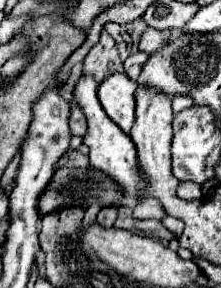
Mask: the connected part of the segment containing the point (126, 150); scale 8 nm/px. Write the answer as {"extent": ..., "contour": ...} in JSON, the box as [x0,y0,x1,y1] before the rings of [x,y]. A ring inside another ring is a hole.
{"extent":[74,75,144,197],"contour":[[[82,75],[78,81],[76,81],[76,87],[74,87],[74,99],[78,101],[84,117],[86,117],[86,135],[82,137],[82,143],[90,149],[90,163],[94,167],[98,167],[100,171],[104,171],[106,175],[110,175],[112,179],[116,179],[126,195],[132,195],[132,197],[138,197],[142,193],[142,187],[144,187],[144,179],[142,179],[142,173],[138,169],[138,157],[136,157],[136,147],[132,143],[132,139],[122,133],[122,129],[118,129],[118,125],[114,125],[110,121],[110,117],[104,113],[98,97],[96,97],[96,89],[98,89],[98,83],[94,81],[92,75]]]}

